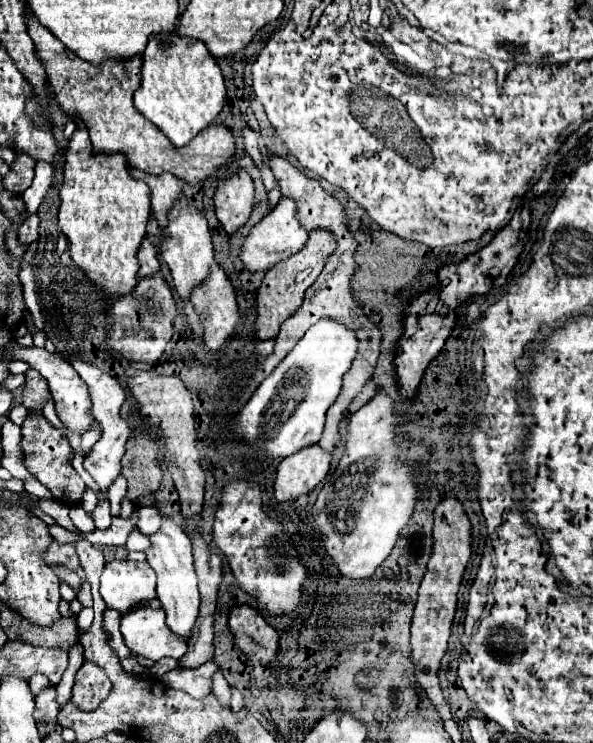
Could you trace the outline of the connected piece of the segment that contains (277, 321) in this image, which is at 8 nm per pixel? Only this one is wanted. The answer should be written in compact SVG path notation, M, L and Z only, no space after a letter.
M320 228L310 232L308 244L300 252L296 252L292 258L286 258L284 262L278 262L274 268L270 268L270 272L264 276L256 294L256 302L258 302L256 336L260 340L272 340L278 336L280 324L300 308L306 288L314 284L314 280L318 278L318 274L322 272L322 268L326 266L328 258L334 252L336 252L336 236L332 234L332 230Z

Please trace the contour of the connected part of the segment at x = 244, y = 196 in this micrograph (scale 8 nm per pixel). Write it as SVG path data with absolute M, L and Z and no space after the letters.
M244 170L220 182L214 194L214 204L216 204L216 216L222 228L230 234L238 232L248 222L254 202L256 202L254 184Z

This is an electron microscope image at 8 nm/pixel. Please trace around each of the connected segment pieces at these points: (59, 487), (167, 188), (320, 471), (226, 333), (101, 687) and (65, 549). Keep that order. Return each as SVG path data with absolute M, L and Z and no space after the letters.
M42 412L32 414L22 424L22 452L24 452L24 466L28 472L32 472L54 496L54 500L66 504L66 506L78 506L82 502L82 494L86 490L84 480L78 476L78 472L72 466L72 446L68 440L42 416Z
M130 170L130 176L136 180L142 180L150 186L152 192L152 212L160 226L160 230L166 230L168 226L168 210L182 198L182 186L180 180L172 174L160 174L152 176L142 170Z
M318 444L306 446L296 454L284 458L276 468L276 502L296 500L304 492L312 492L330 470L332 452Z
M214 266L210 278L194 290L192 302L200 314L208 316L204 322L206 348L220 350L220 346L234 336L236 324L240 320L234 286L220 266Z
M84 662L76 676L78 676L76 678L78 686L73 686L72 688L72 702L80 710L84 710L84 712L96 710L98 704L110 692L110 680L108 680L108 676L94 662Z
M52 540L50 546L46 548L42 559L46 564L61 563L69 569L76 570L80 576L81 583L87 580L76 554L75 543L68 542L68 544L60 544L60 542Z

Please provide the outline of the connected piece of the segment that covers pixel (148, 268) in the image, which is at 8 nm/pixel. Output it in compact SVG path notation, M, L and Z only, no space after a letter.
M144 240L140 250L138 250L138 260L140 260L140 278L148 278L160 272L160 260L158 260L158 250L150 240Z

